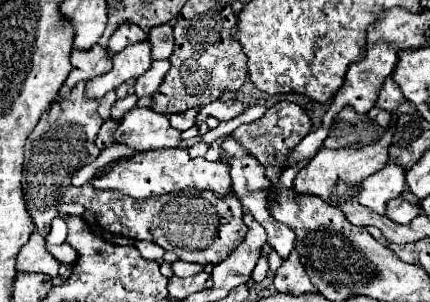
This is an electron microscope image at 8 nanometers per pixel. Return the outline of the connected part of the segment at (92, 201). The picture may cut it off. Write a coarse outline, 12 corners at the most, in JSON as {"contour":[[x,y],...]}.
{"contour":[[90,183],[82,203],[104,231],[154,241],[188,261],[242,241],[242,203],[182,191],[138,201]]}

